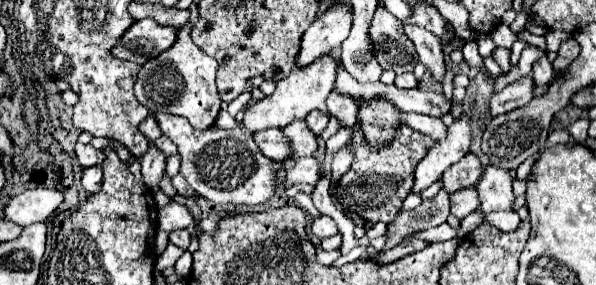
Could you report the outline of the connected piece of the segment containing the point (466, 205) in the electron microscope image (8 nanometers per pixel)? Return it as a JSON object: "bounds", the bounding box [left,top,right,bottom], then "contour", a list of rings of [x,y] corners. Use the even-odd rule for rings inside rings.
{"bounds":[450,186,480,220],"contour":[[[476,186],[450,194],[450,202],[452,202],[452,212],[462,220],[480,206],[480,198],[476,196]]]}

